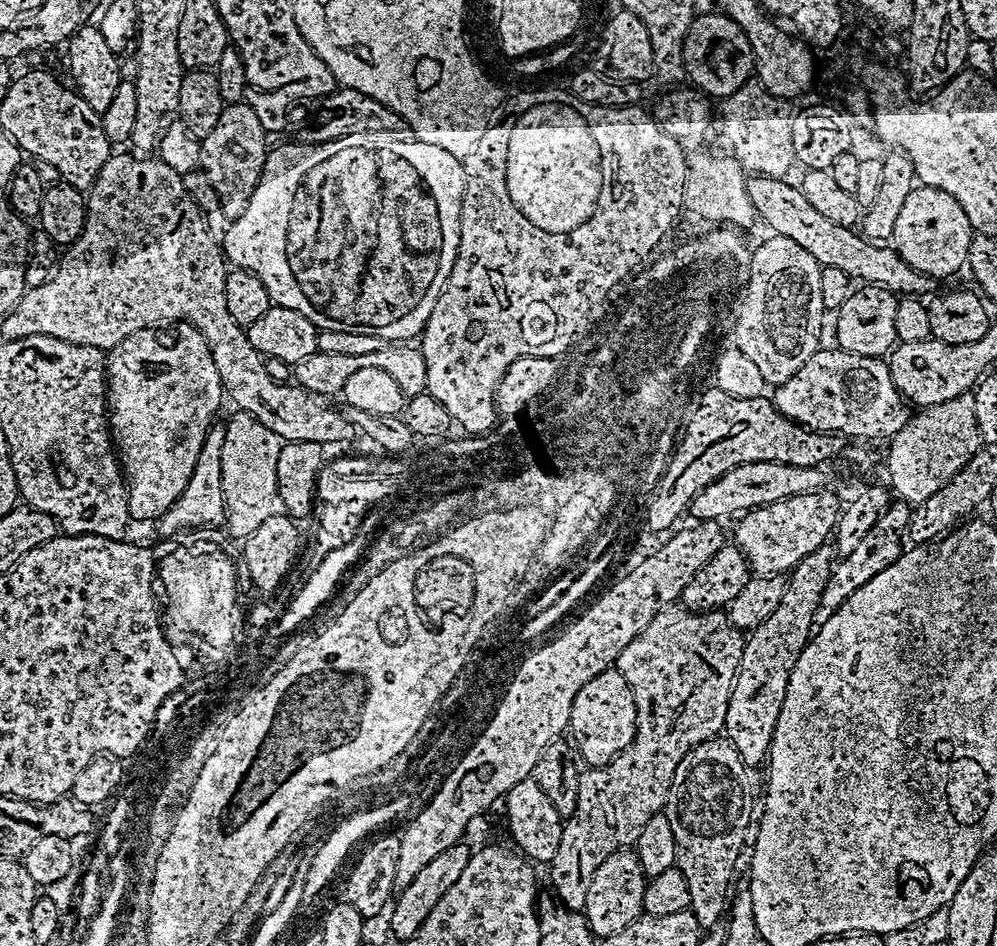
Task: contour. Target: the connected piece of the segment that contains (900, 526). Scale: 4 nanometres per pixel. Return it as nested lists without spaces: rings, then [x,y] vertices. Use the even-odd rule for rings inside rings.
[[[903,500],[891,501],[887,510],[878,517],[869,532],[858,540],[857,545],[850,552],[840,558],[841,561],[839,559],[833,565],[830,578],[827,579],[826,586],[823,587],[820,595],[821,609],[825,613],[833,612],[842,602],[846,602],[855,590],[874,578],[874,574],[881,573],[899,558],[904,551],[904,545],[902,545],[904,532],[912,524],[912,511],[911,505]]]

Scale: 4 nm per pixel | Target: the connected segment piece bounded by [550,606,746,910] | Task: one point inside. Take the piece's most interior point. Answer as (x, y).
(680, 670)

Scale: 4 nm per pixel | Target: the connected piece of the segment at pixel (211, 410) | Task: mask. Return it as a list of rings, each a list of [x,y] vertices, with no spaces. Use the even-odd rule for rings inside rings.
[[[183,322],[140,328],[107,353],[106,384],[110,435],[126,481],[129,517],[133,521],[156,522],[182,494],[194,462],[198,462],[198,450],[202,450],[208,429],[217,419],[220,399],[223,401],[226,396],[210,346],[206,346],[206,338],[202,338],[197,328]]]

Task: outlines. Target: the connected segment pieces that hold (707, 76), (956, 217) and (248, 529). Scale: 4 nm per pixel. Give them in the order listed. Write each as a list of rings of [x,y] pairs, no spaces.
[[[711,11],[705,16],[697,15],[688,27],[682,63],[687,79],[692,79],[702,91],[723,98],[741,91],[749,83],[748,75],[754,72],[754,57],[744,31],[728,16]]]
[[[917,186],[898,213],[891,243],[911,268],[925,272],[930,277],[941,278],[965,267],[973,235],[966,210],[962,210],[962,206],[958,206],[950,194],[937,188]]]
[[[236,414],[232,421],[227,421],[226,442],[222,446],[222,490],[227,513],[226,528],[237,538],[258,530],[266,518],[285,515],[284,503],[276,485],[281,443],[280,437],[266,430],[266,426],[252,416]]]

